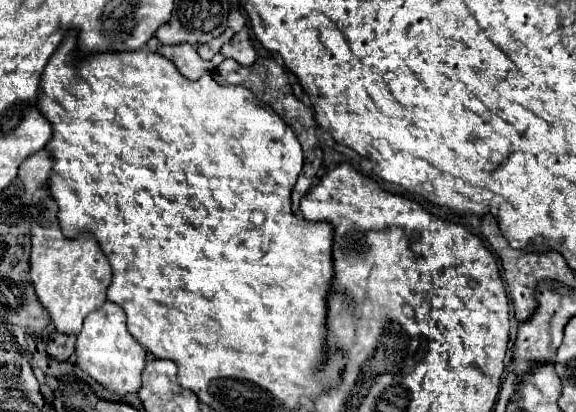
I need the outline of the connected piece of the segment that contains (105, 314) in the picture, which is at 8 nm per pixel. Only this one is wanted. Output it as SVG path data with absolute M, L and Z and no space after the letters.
M105 301L103 307L85 317L83 329L75 341L75 363L91 379L117 395L137 393L141 387L141 371L145 367L145 349L129 335L125 327L125 313L119 305Z

